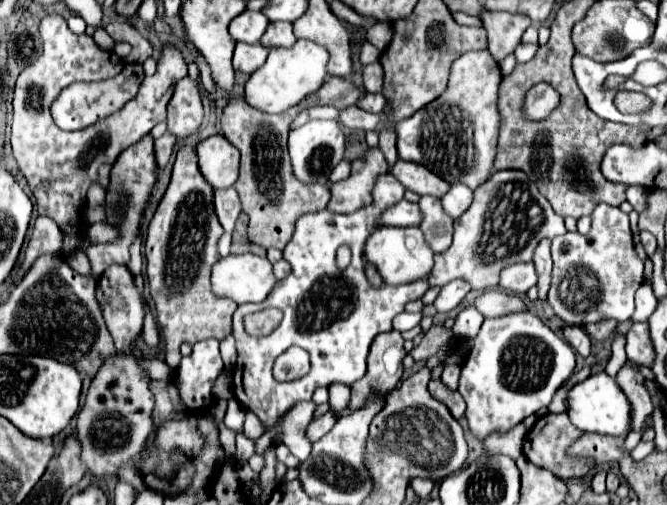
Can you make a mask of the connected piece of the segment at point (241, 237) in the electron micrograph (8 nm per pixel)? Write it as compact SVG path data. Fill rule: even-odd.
M241 213L239 219L237 219L237 225L235 225L235 229L233 229L231 253L237 255L237 253L247 253L247 251L265 257L265 249L259 247L259 245L255 245L255 243L251 243L251 241L247 239L247 215Z

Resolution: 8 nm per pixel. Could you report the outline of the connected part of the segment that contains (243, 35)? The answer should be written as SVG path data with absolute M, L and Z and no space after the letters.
M243 11L229 23L229 33L235 41L257 43L267 29L269 21L261 11Z

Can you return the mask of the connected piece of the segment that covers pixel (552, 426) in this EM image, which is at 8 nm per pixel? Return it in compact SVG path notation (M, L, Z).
M547 413L547 415L539 417L537 423L533 425L533 429L525 435L523 455L525 455L531 463L549 469L549 471L551 471L553 475L557 475L559 479L573 479L573 477L579 479L579 477L585 477L595 465L593 465L591 461L569 459L569 457L565 455L565 449L567 449L577 437L581 437L581 435L583 435L583 431L579 431L579 429L575 429L575 425L571 425L567 413L559 413L559 415Z

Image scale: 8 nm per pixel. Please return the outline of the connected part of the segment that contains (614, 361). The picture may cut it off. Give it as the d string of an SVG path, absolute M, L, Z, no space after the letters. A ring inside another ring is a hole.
M617 333L613 337L613 355L611 355L609 363L605 365L605 373L609 377L615 377L617 371L625 365L625 361L627 361L627 357L625 357L625 335Z

